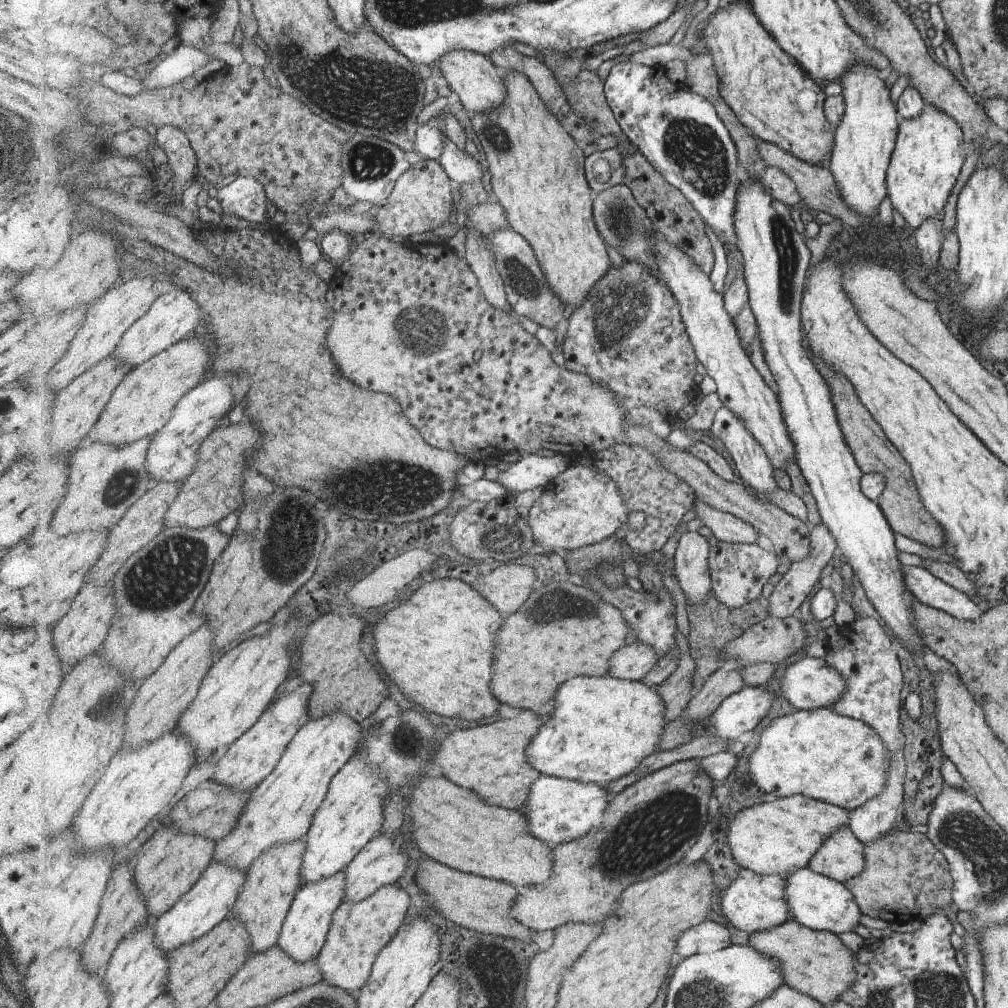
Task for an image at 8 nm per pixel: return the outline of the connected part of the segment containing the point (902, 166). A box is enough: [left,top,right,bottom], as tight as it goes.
[885,103,965,229]

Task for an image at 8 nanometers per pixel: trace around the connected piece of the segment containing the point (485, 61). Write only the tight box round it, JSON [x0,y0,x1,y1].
[439,50,507,115]

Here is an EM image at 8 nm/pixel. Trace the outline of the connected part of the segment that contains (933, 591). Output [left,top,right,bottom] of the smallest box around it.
[901,564,984,620]

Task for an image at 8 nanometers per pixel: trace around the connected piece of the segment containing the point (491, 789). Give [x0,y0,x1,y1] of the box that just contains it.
[433,709,546,811]

